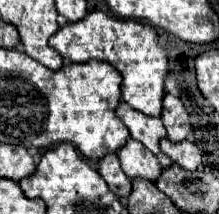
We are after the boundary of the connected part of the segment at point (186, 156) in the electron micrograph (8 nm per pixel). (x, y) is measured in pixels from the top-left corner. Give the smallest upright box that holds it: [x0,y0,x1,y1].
[160,138,202,170]

